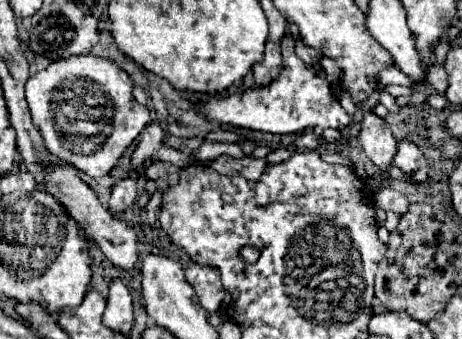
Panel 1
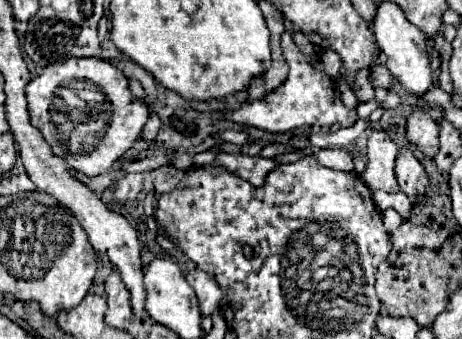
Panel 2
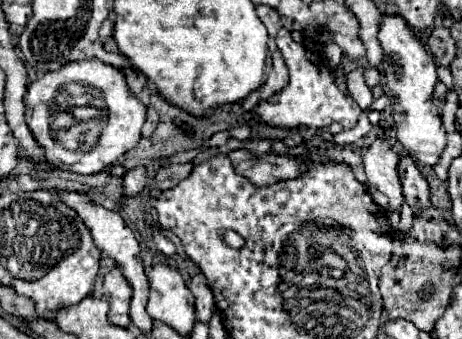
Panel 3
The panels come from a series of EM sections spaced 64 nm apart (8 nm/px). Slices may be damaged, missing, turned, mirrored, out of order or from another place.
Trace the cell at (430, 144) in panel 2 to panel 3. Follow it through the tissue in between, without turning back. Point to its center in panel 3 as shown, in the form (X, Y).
(411, 72)

